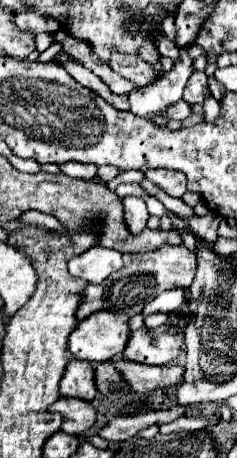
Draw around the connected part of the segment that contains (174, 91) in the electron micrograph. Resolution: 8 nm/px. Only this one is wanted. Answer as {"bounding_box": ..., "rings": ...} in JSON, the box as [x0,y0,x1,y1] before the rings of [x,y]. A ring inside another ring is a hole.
{"bounding_box":[129,51,193,127],"rings":[[[181,51],[181,59],[163,79],[157,79],[129,93],[131,113],[145,117],[159,127],[165,127],[169,121],[165,117],[165,111],[171,103],[177,103],[181,99],[185,83],[191,77],[191,73],[193,73],[193,59],[185,51]]]}

